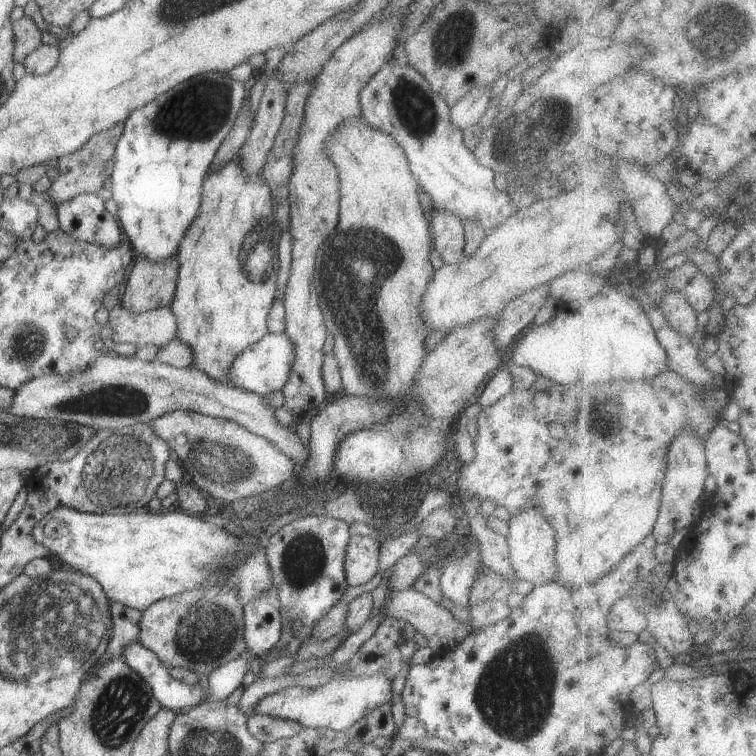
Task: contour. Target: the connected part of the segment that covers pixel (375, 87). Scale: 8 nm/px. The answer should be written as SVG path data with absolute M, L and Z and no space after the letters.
M386 62L372 76L372 80L360 90L360 104L362 104L363 121L368 126L372 126L380 132L386 132L395 138L400 148L404 150L419 190L428 192L428 196L432 198L434 209L448 210L448 214L458 216L462 222L476 220L484 226L487 232L498 228L504 220L518 214L520 208L516 208L512 204L510 191L504 192L504 188L496 180L494 170L478 163L472 156L472 151L464 144L462 131L460 128L456 128L450 120L450 107L447 102L439 94L436 94L426 78L410 65Z

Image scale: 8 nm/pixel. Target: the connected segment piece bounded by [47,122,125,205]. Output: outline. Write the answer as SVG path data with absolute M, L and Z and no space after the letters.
M120 122L108 130L94 135L84 146L81 146L76 152L60 156L58 158L58 176L51 182L48 188L50 204L60 204L70 198L74 198L82 193L96 193L102 188L104 181L108 180L112 174L115 160L115 146L124 130L125 122Z

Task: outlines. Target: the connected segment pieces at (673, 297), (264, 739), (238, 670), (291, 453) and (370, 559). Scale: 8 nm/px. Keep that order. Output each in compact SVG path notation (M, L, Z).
M669 290L662 306L668 316L668 322L672 322L672 326L676 326L676 330L680 330L688 336L694 336L701 329L700 322L698 322L699 312L690 304L686 294L682 294L678 290Z
M251 714L247 717L247 728L249 733L264 745L296 736L302 726L299 722L272 718L266 714Z
M244 649L238 658L211 672L208 675L208 696L204 698L204 703L224 700L232 693L237 692L242 685L244 676L248 674L254 658L255 656L250 650Z
M107 352L100 356L96 362L90 364L90 368L80 370L76 374L48 374L26 381L19 389L15 389L14 402L10 406L8 413L14 416L34 419L57 420L61 423L72 423L87 426L92 430L112 429L117 431L123 428L134 426L138 423L149 423L154 418L160 418L170 412L184 411L195 412L212 417L224 418L239 424L248 432L261 436L269 440L284 456L288 456L292 462L299 466L304 466L308 460L310 444L303 444L298 436L289 427L282 425L276 418L276 409L264 402L264 396L258 396L248 390L225 385L199 370L186 368L176 368L169 364L158 361L144 362L139 358L125 357L114 352Z
M351 535L344 556L344 570L349 586L366 584L376 576L380 549L370 536Z

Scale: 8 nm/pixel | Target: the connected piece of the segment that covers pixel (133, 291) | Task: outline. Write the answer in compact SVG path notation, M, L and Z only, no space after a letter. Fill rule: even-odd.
M178 254L156 262L140 257L126 280L126 291L119 304L136 314L170 305L175 295L178 265Z

